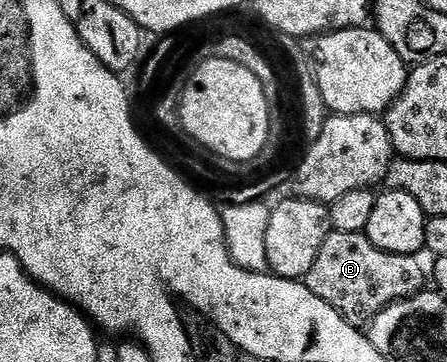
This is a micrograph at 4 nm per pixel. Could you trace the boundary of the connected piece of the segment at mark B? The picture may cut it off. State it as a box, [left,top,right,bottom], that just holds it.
[303,230,427,329]

